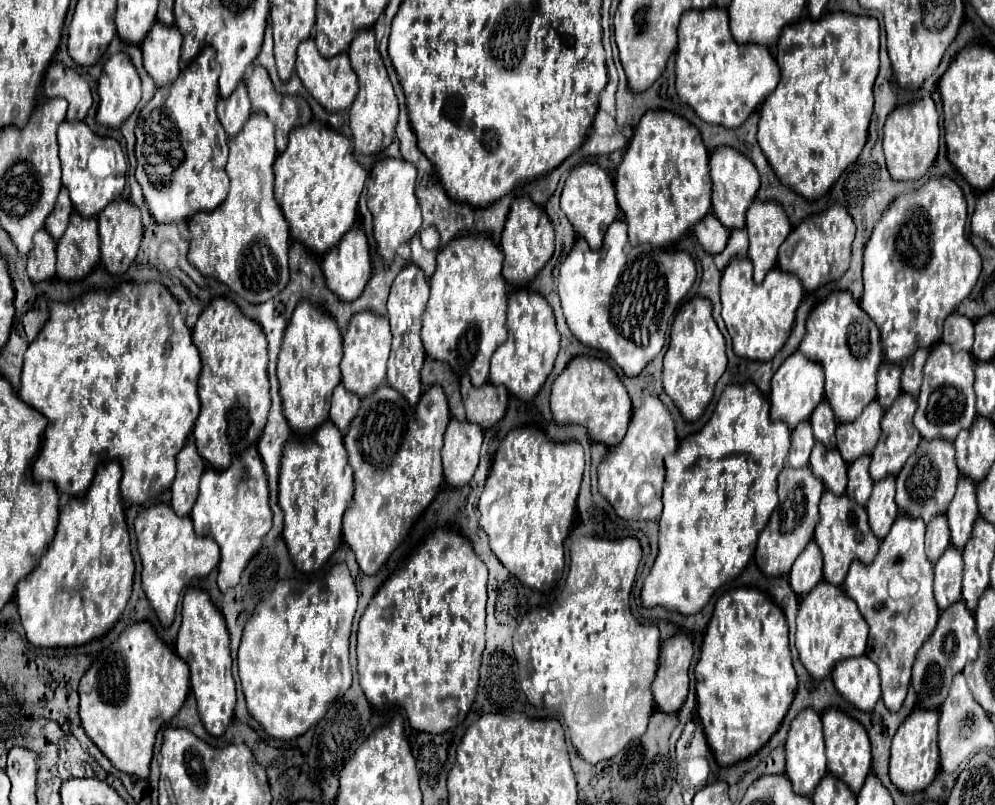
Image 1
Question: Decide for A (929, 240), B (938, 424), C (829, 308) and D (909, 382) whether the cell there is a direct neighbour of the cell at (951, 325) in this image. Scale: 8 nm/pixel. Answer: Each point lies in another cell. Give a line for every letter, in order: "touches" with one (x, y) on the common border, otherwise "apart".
A: touches (943, 324)
B: touches (954, 346)
C: apart
D: apart

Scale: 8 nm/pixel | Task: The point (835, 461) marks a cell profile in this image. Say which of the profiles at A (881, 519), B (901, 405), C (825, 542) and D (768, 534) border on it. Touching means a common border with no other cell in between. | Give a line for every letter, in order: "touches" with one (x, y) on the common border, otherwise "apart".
A: apart
B: apart
C: touches (834, 493)
D: touches (817, 477)

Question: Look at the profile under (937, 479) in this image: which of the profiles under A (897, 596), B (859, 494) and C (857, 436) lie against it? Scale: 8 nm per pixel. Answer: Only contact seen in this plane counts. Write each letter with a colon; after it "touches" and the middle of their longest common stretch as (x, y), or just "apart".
A: touches (913, 517)
B: apart
C: apart

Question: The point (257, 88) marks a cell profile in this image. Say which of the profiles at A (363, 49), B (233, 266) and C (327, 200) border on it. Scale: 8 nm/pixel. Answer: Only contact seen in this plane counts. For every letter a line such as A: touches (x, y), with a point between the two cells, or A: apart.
A: apart
B: touches (275, 126)
C: touches (290, 133)

